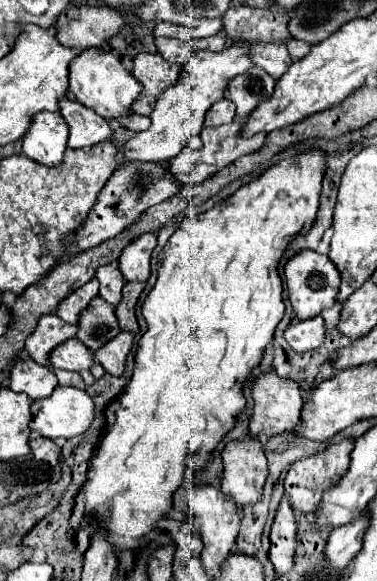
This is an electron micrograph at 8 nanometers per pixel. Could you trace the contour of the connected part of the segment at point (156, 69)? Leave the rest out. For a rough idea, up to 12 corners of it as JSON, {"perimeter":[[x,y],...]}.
{"perimeter":[[139,53],[131,75],[143,85],[131,111],[149,115],[157,93],[173,85],[181,65]]}

